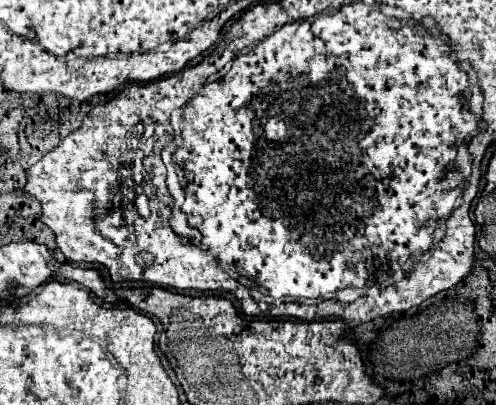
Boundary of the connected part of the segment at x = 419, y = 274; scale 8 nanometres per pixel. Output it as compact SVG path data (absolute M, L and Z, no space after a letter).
M474 164L472 178L470 178L470 184L468 184L470 190L464 192L464 196L462 196L464 202L450 214L448 224L446 224L446 236L444 236L444 240L440 240L440 244L430 252L430 256L424 262L420 262L414 270L410 270L406 274L408 276L406 280L394 284L394 288L382 290L376 298L362 296L356 302L342 304L342 306L336 300L324 300L320 306L308 306L308 310L300 310L300 306L296 302L290 302L290 304L282 304L280 306L280 316L294 316L294 318L300 318L300 320L318 320L318 318L338 316L350 328L356 328L358 324L370 322L374 318L402 314L412 307L420 306L430 296L434 296L434 294L438 294L442 290L447 290L450 286L456 286L458 282L462 282L472 272L474 262L476 262L474 256L476 228L475 223L470 218L469 212L470 206L472 206L472 198L476 196L476 190L478 190L478 184L480 184L480 166Z

